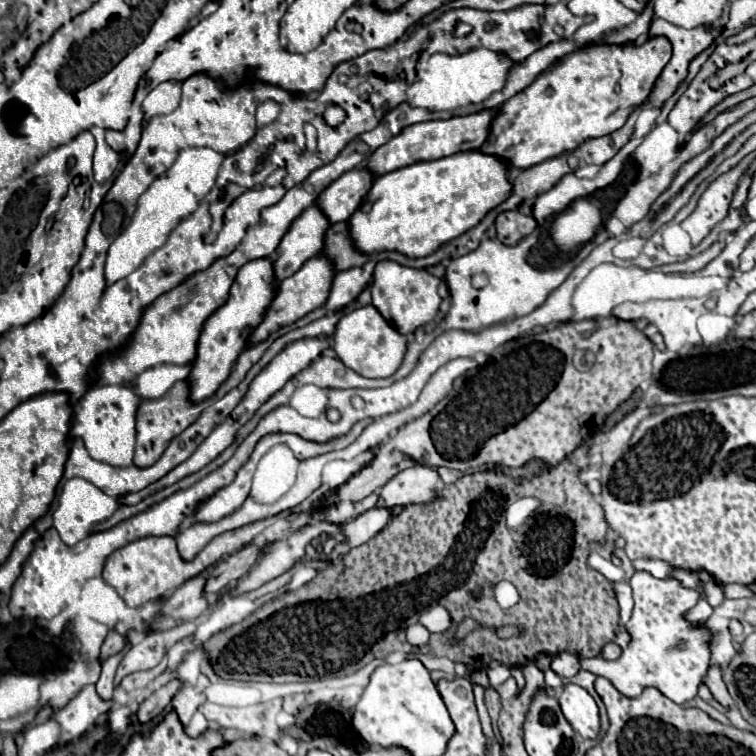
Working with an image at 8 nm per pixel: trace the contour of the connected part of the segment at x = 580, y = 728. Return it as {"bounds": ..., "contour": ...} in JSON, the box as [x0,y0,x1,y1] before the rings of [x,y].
{"bounds":[559,683,599,739],"contour":[[[567,683],[561,689],[559,705],[571,727],[585,739],[595,739],[599,733],[599,709],[593,697],[579,685]]]}

